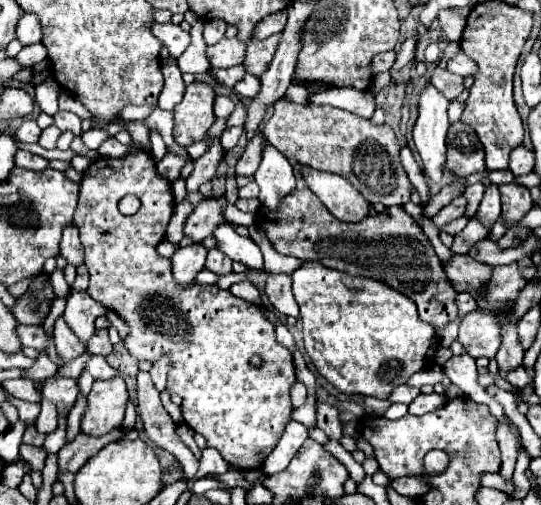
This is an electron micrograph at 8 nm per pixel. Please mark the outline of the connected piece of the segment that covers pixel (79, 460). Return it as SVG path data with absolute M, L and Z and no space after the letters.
M122 428L110 432L108 436L102 436L102 438L78 434L72 442L64 444L64 448L58 452L58 472L72 472L72 474L76 474L86 464L88 458L92 458L102 446L114 442L122 434L124 434Z

